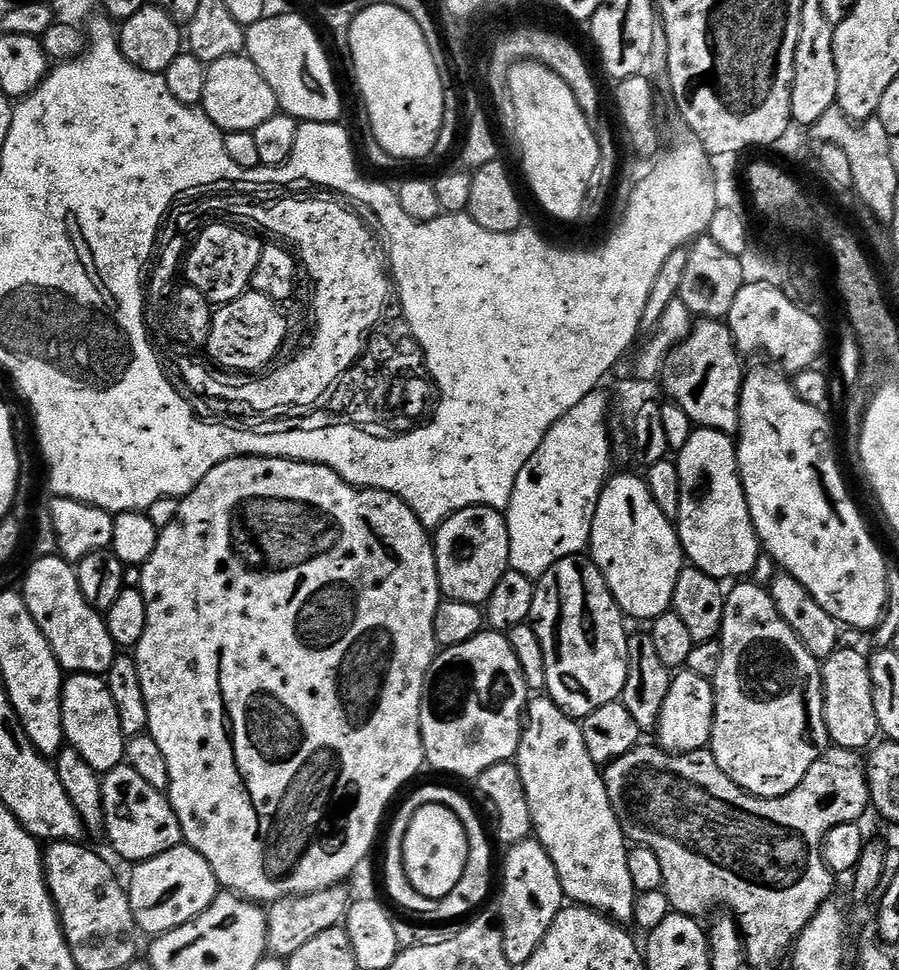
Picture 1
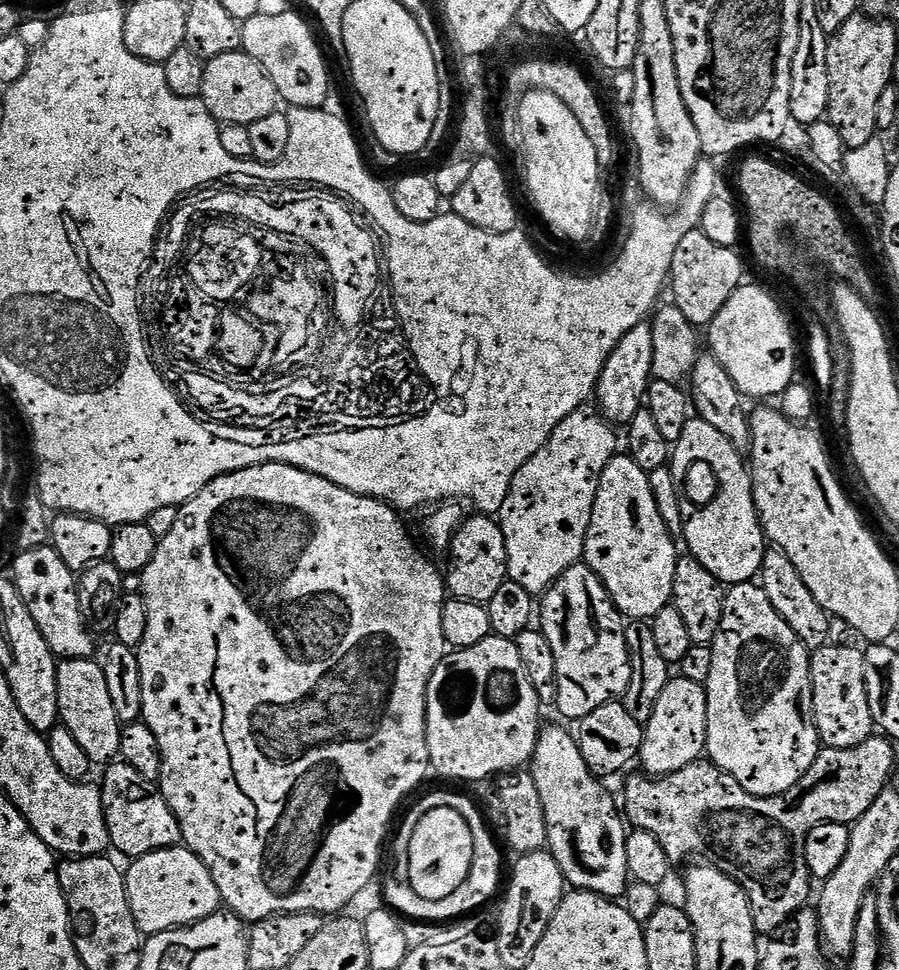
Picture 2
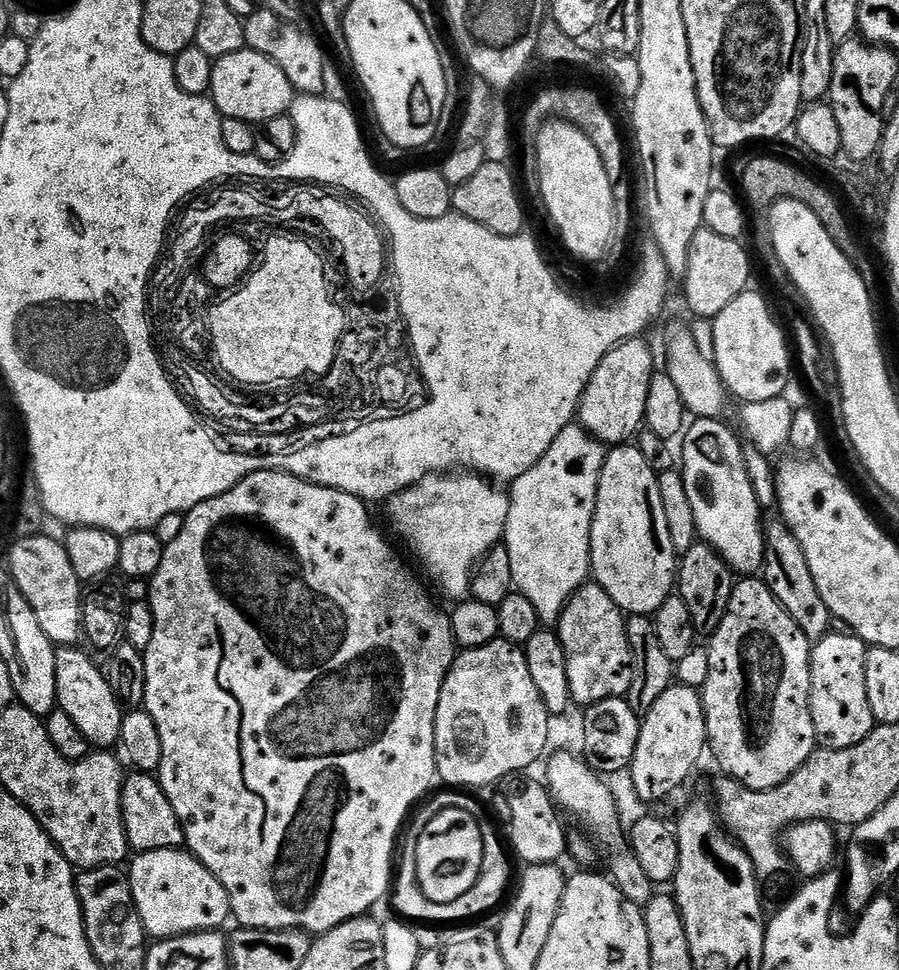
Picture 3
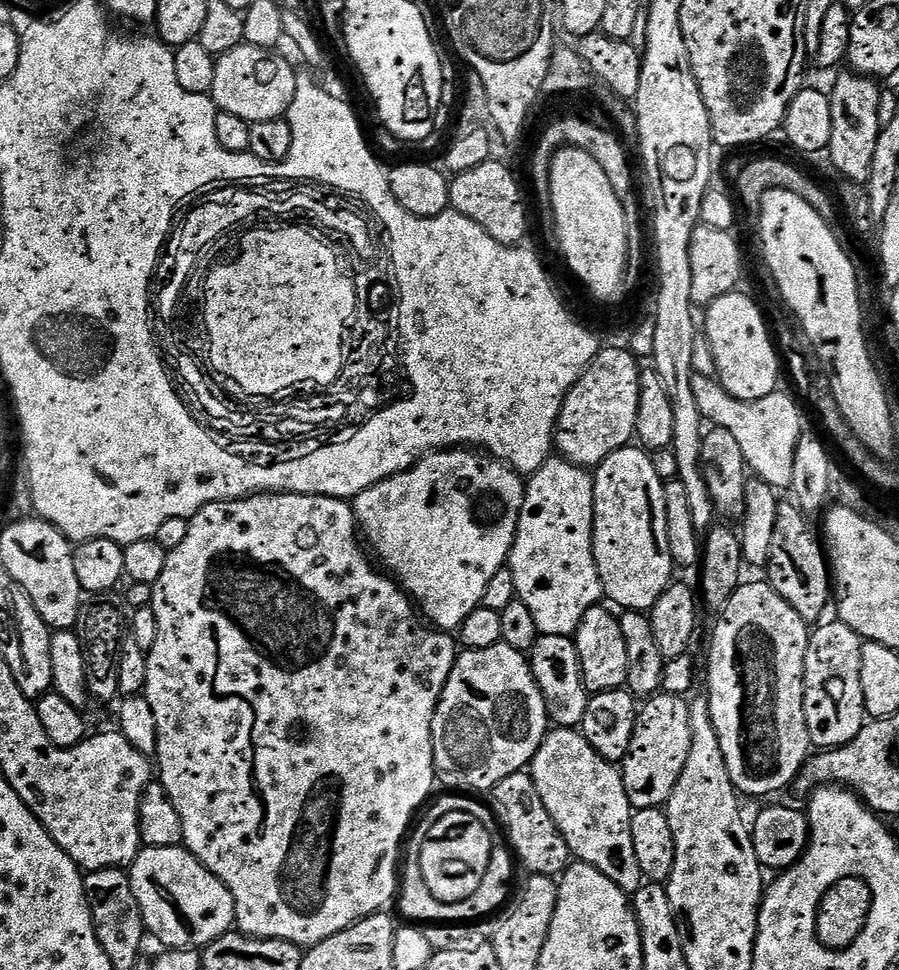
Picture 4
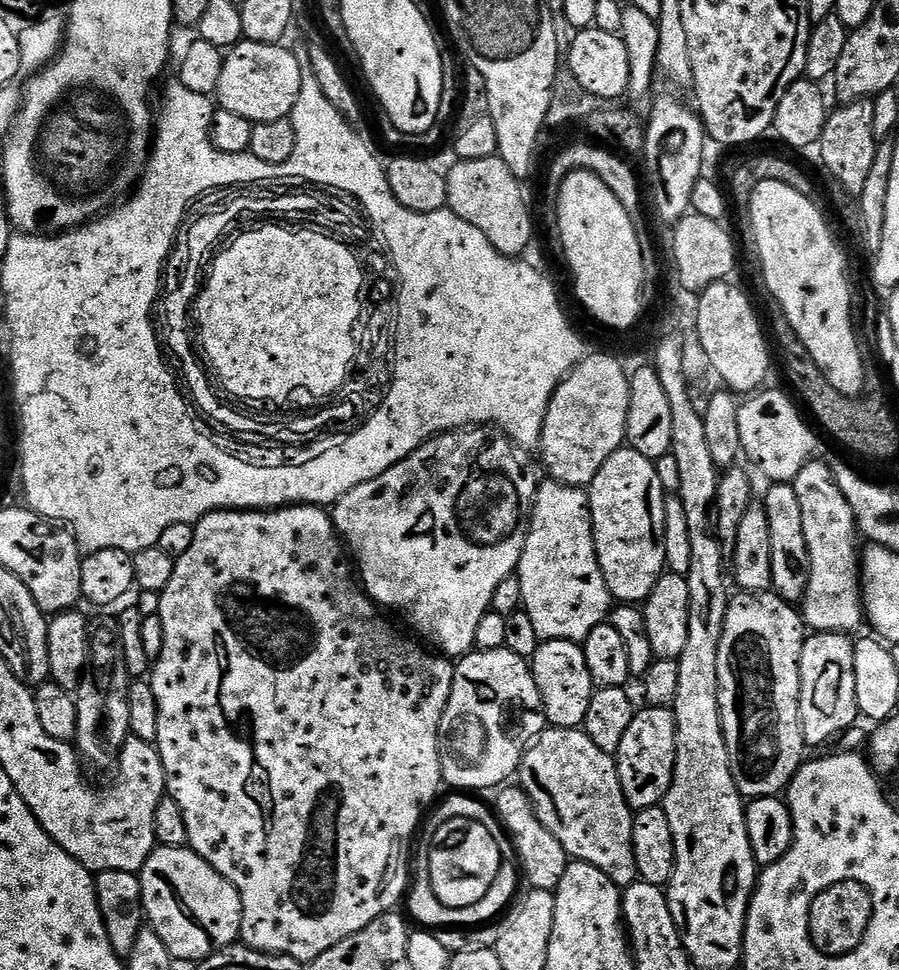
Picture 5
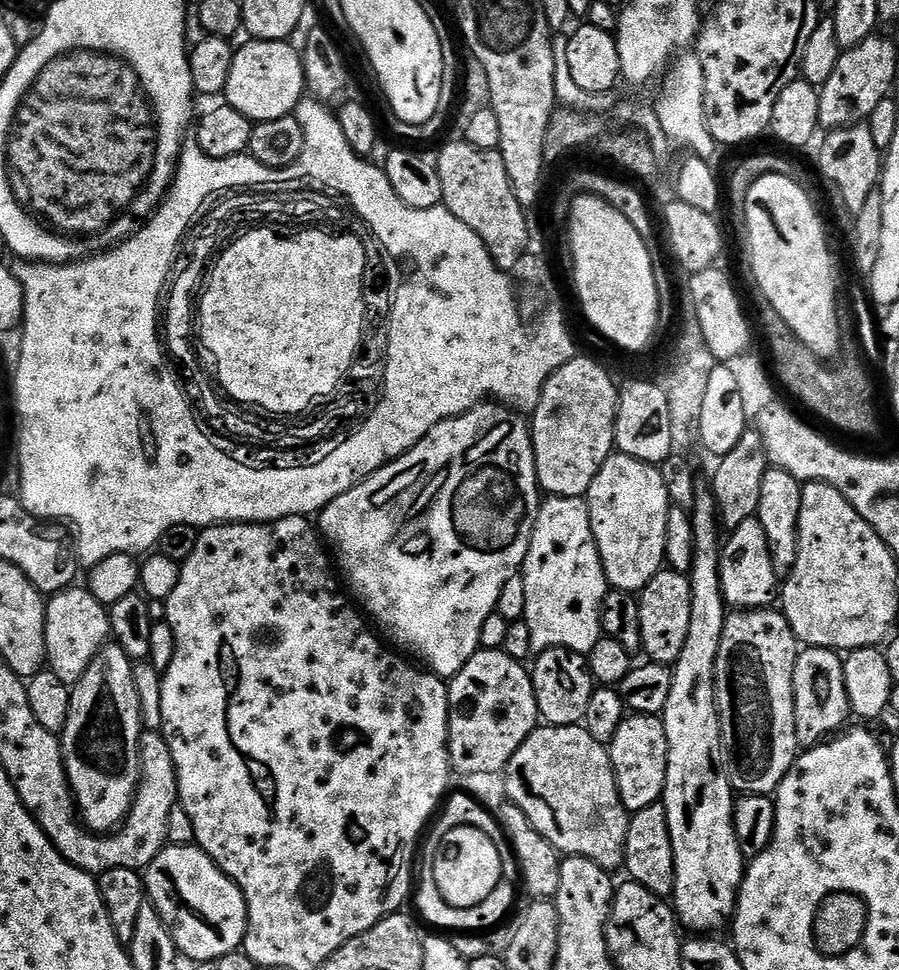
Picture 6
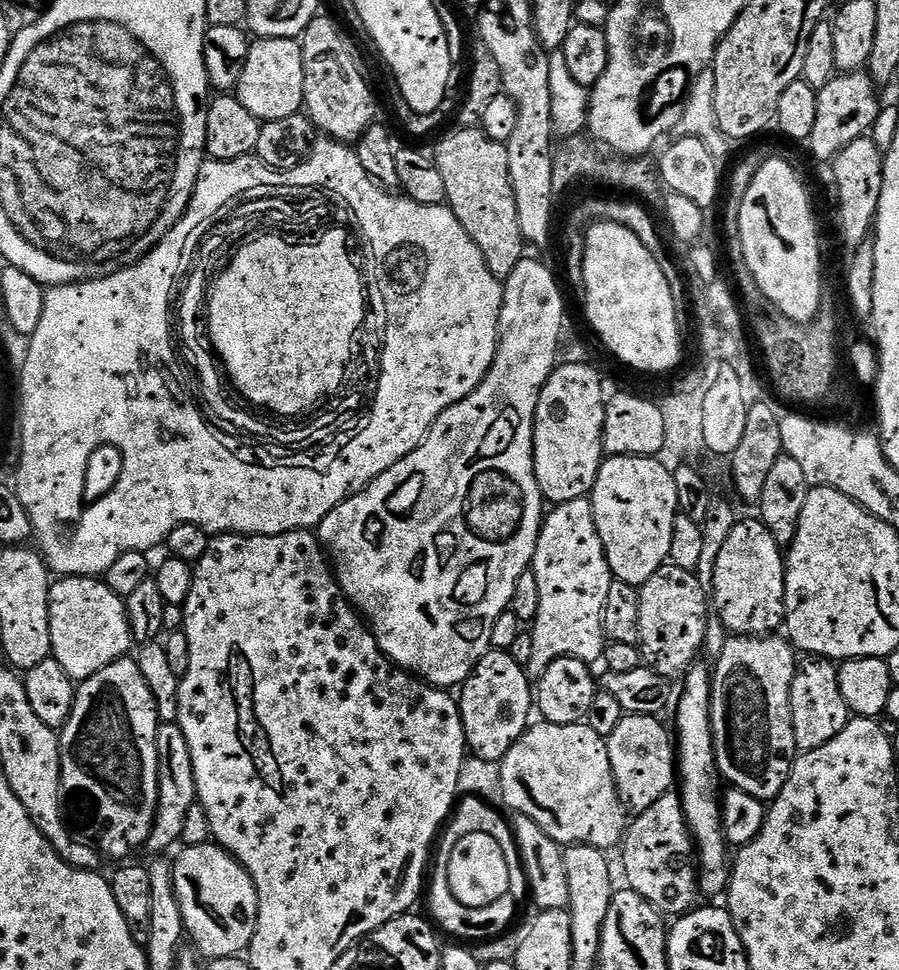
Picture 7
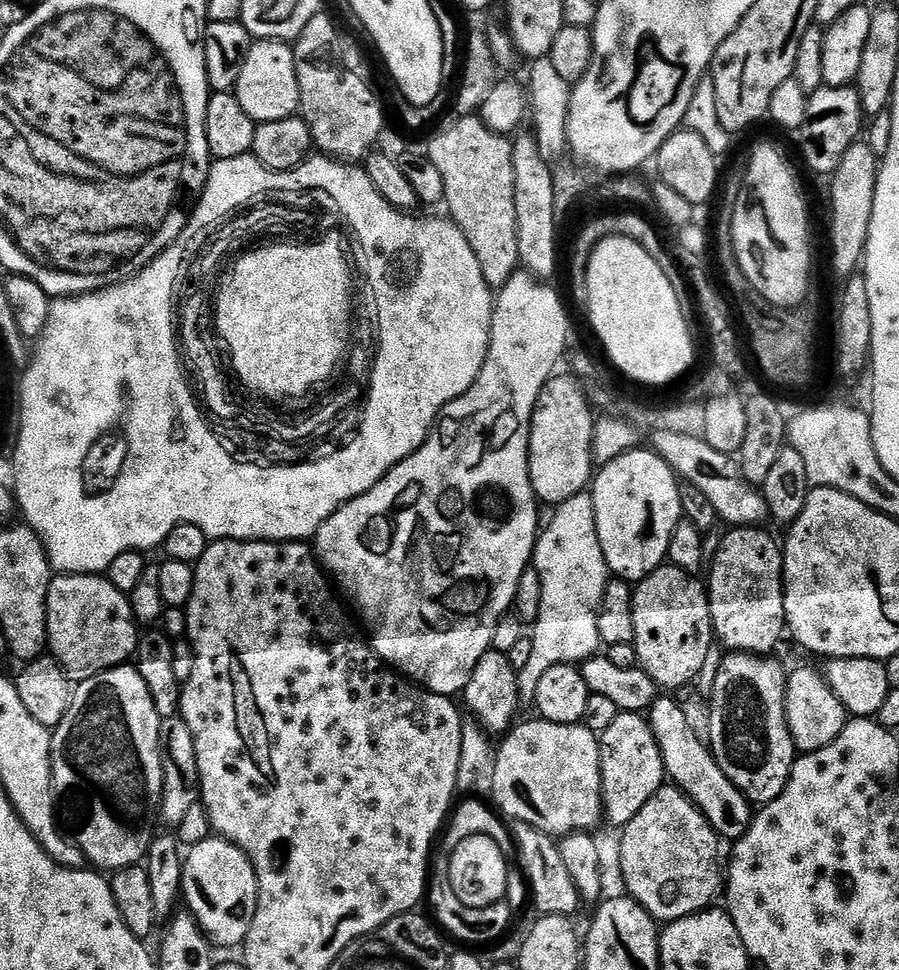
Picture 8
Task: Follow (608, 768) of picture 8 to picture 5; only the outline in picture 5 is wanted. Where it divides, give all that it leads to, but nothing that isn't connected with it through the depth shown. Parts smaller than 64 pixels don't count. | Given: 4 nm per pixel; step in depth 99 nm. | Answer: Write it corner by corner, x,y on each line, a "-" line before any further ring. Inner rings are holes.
641,707
630,722
630,730
626,730
614,759
628,805
634,810
657,807
670,790
676,765
675,711
671,707

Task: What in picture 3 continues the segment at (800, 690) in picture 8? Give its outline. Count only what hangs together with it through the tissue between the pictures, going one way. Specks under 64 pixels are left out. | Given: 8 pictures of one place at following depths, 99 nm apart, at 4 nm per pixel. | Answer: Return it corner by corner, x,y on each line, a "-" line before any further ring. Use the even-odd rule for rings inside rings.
829,631
812,644
812,721
816,739
824,748
849,748
872,733
877,727
866,694
866,658
869,645
847,631

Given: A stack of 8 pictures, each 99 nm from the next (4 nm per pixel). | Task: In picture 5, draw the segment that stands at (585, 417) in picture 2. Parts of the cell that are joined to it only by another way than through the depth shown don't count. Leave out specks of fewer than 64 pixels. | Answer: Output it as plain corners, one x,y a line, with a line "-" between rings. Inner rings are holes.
548,478
536,492
536,501
530,504
530,519
526,524
524,549
520,555
518,579
522,586
522,608
528,612
541,641
575,640
583,642
594,626
609,619
614,601
608,592
606,578
600,569
596,543
592,533
592,511
584,488
572,488

